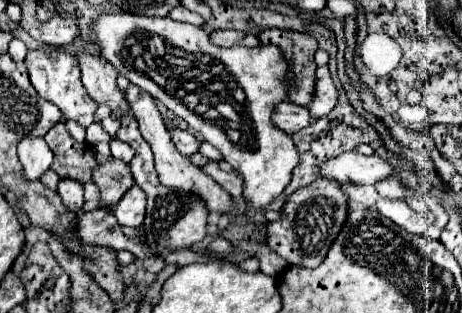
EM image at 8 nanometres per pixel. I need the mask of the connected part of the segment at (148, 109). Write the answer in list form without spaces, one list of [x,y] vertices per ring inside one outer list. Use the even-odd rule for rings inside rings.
[[[130,84],[130,86],[124,90],[124,98],[126,98],[126,102],[128,102],[128,106],[130,106],[130,110],[132,110],[132,114],[134,114],[136,122],[138,122],[138,126],[140,126],[142,138],[150,144],[150,148],[152,148],[152,152],[154,152],[154,164],[156,164],[156,172],[158,172],[158,176],[160,176],[160,182],[162,182],[164,186],[178,188],[178,190],[190,190],[190,192],[202,196],[202,198],[206,200],[208,208],[214,210],[214,212],[218,212],[218,214],[230,212],[230,210],[234,208],[232,196],[226,194],[226,190],[224,190],[218,182],[214,182],[208,174],[204,174],[198,166],[194,166],[188,156],[178,154],[178,150],[176,150],[176,146],[174,146],[172,138],[170,138],[170,132],[168,132],[168,128],[166,128],[166,124],[164,124],[164,120],[162,120],[162,114],[160,114],[160,110],[158,110],[154,98],[152,98],[150,94],[146,94],[142,88],[134,86],[134,84]]]

